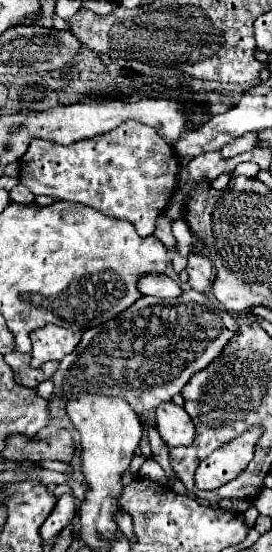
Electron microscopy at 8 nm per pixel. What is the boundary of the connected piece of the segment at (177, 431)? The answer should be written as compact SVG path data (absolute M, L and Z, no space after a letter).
M164 402L156 408L156 428L166 446L190 446L194 442L196 428L182 406Z

